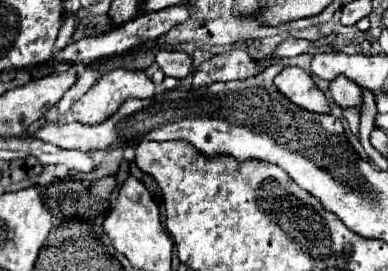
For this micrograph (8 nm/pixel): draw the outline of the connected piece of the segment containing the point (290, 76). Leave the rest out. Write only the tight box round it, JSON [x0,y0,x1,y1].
[274,67,330,113]

